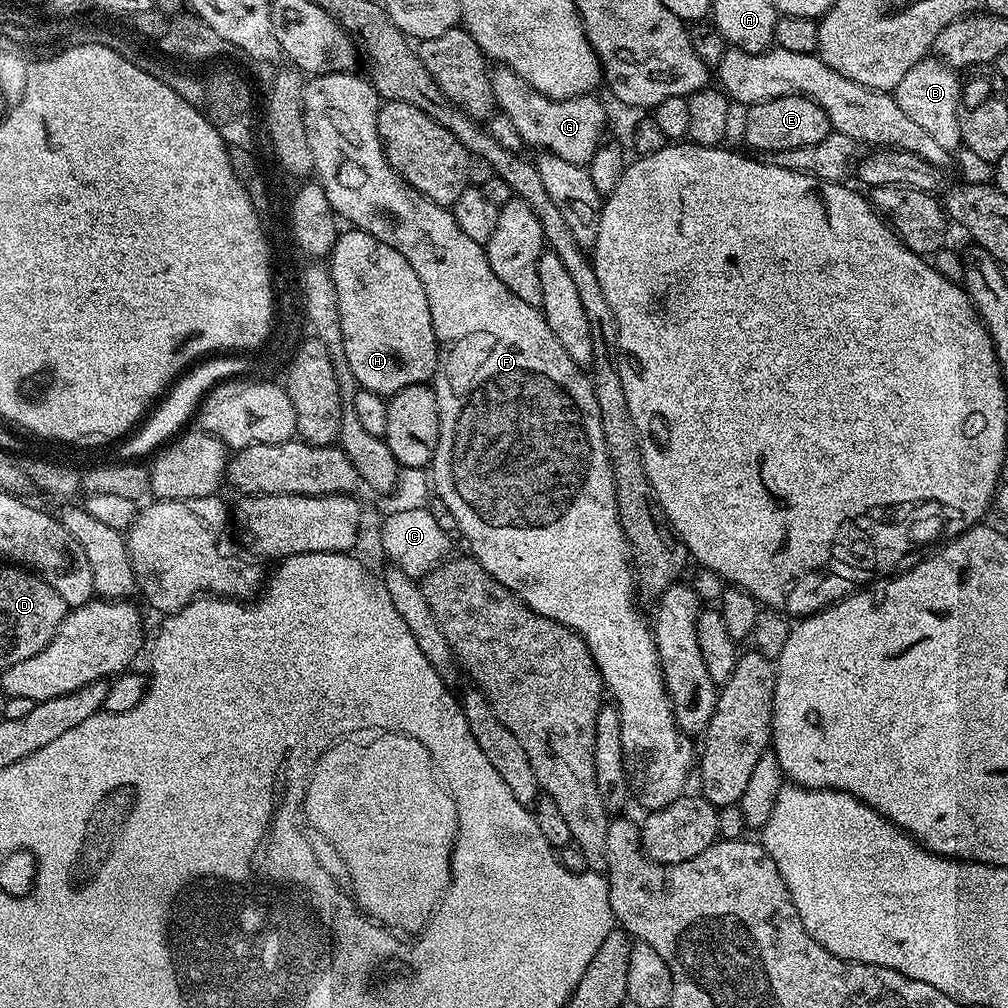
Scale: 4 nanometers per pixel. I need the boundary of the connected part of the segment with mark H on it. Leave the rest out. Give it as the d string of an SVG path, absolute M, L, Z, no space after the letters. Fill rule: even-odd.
M359 230L347 231L341 231L336 237L330 271L338 296L342 341L354 378L363 391L385 398L406 386L428 384L436 374L438 345L434 326L430 322L430 302L426 302L426 290L422 290L422 282L418 282L414 266L410 266L398 250L386 246L386 242L378 242L378 238Z

